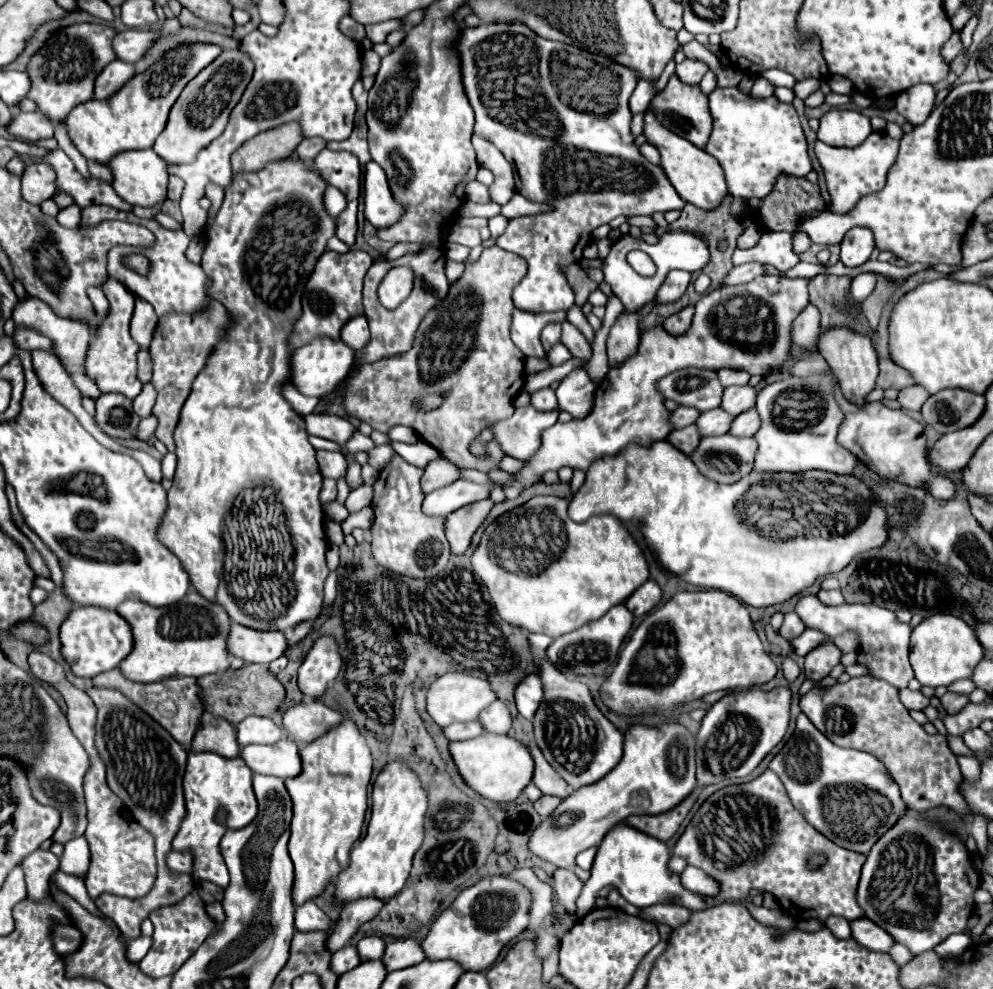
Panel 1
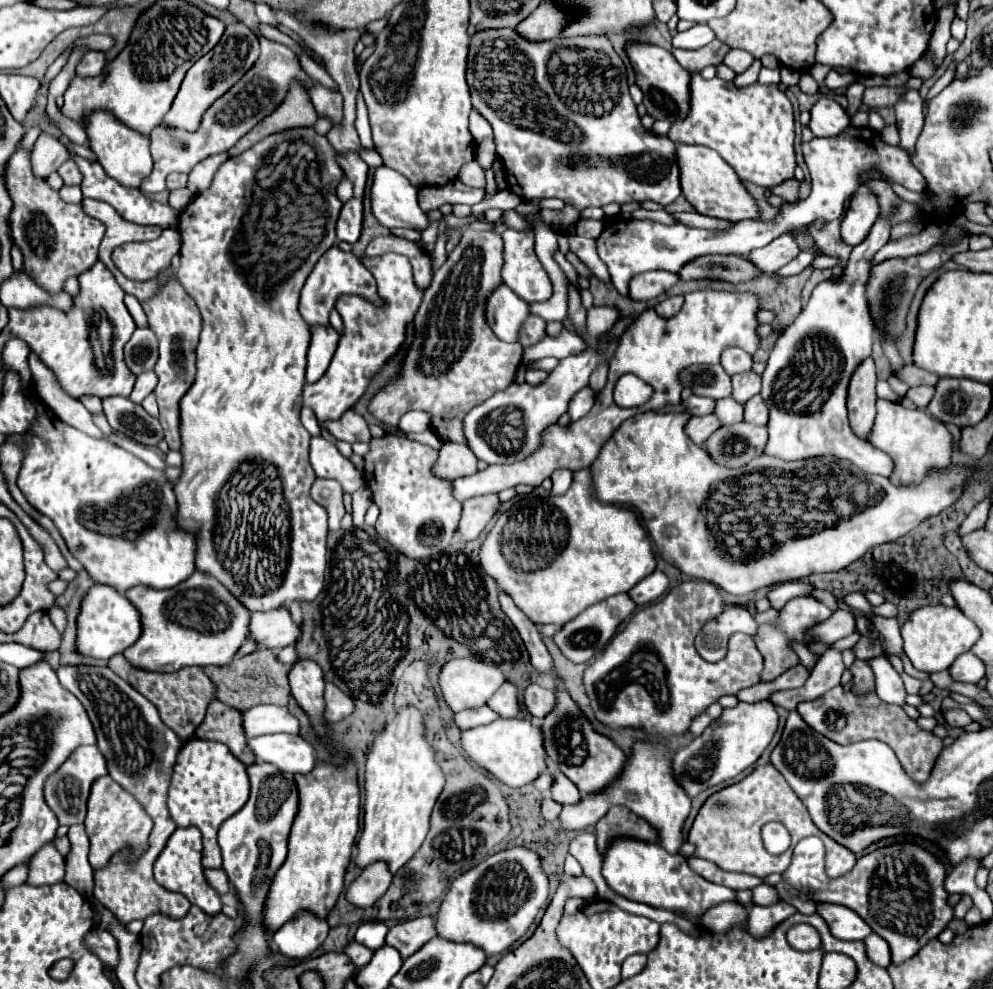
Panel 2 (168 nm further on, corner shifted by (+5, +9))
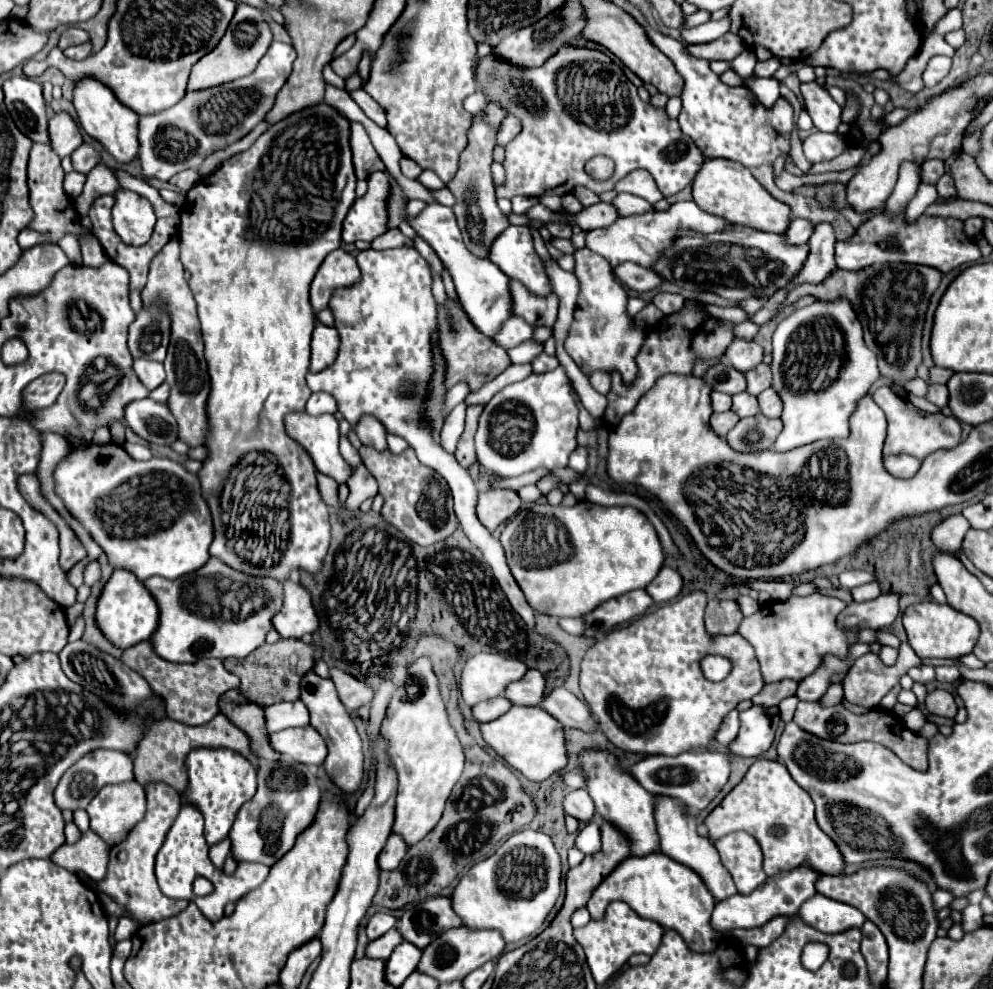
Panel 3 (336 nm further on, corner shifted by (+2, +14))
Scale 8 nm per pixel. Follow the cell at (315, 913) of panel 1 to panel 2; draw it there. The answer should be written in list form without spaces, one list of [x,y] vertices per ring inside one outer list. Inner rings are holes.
[[[297,912],[287,924],[283,924],[275,934],[273,942],[279,952],[287,958],[301,960],[311,956],[311,952],[327,938],[329,924],[313,912]]]

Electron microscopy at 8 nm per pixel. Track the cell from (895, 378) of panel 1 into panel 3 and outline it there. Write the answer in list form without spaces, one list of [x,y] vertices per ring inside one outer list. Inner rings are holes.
[[[932,367],[932,369],[930,369],[930,379],[932,379],[932,383],[946,383],[952,375],[954,375],[952,369],[944,369],[944,367]]]

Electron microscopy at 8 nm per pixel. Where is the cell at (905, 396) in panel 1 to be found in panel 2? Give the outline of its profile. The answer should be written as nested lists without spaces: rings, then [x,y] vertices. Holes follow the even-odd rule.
[[[923,384],[923,386],[915,386],[915,388],[909,388],[905,396],[907,396],[909,400],[913,400],[917,408],[925,408],[925,406],[929,404],[929,400],[931,400],[933,392],[935,392],[935,388],[933,388],[933,386],[925,386],[925,384]]]

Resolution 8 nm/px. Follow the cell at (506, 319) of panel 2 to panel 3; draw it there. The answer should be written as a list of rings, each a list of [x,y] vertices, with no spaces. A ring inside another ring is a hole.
[[[428,203],[428,209],[422,209],[416,219],[406,217],[406,221],[414,227],[414,231],[420,237],[424,237],[430,243],[430,247],[442,259],[444,267],[452,275],[458,299],[462,303],[462,309],[466,309],[470,317],[470,323],[474,323],[474,327],[480,333],[486,333],[488,337],[492,337],[500,329],[500,325],[510,317],[510,303],[512,303],[510,293],[508,293],[510,279],[490,259],[474,257],[466,249],[466,245],[462,243],[456,217],[450,207],[444,207],[440,203]]]

